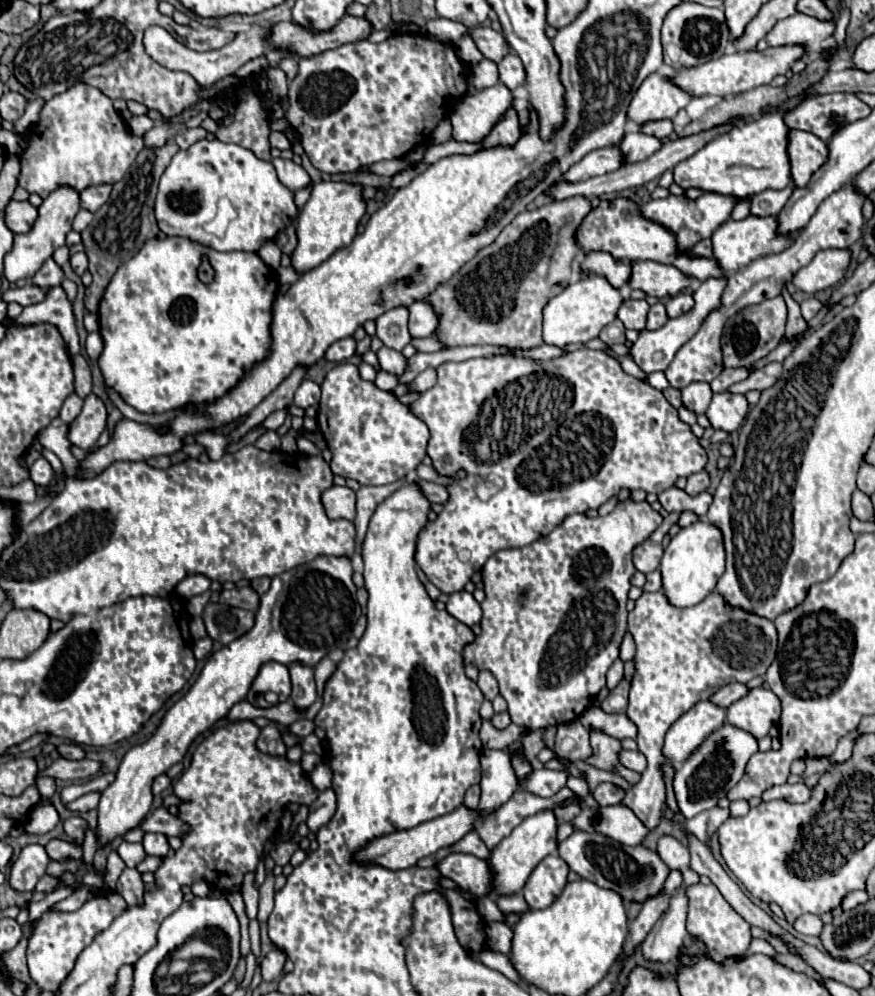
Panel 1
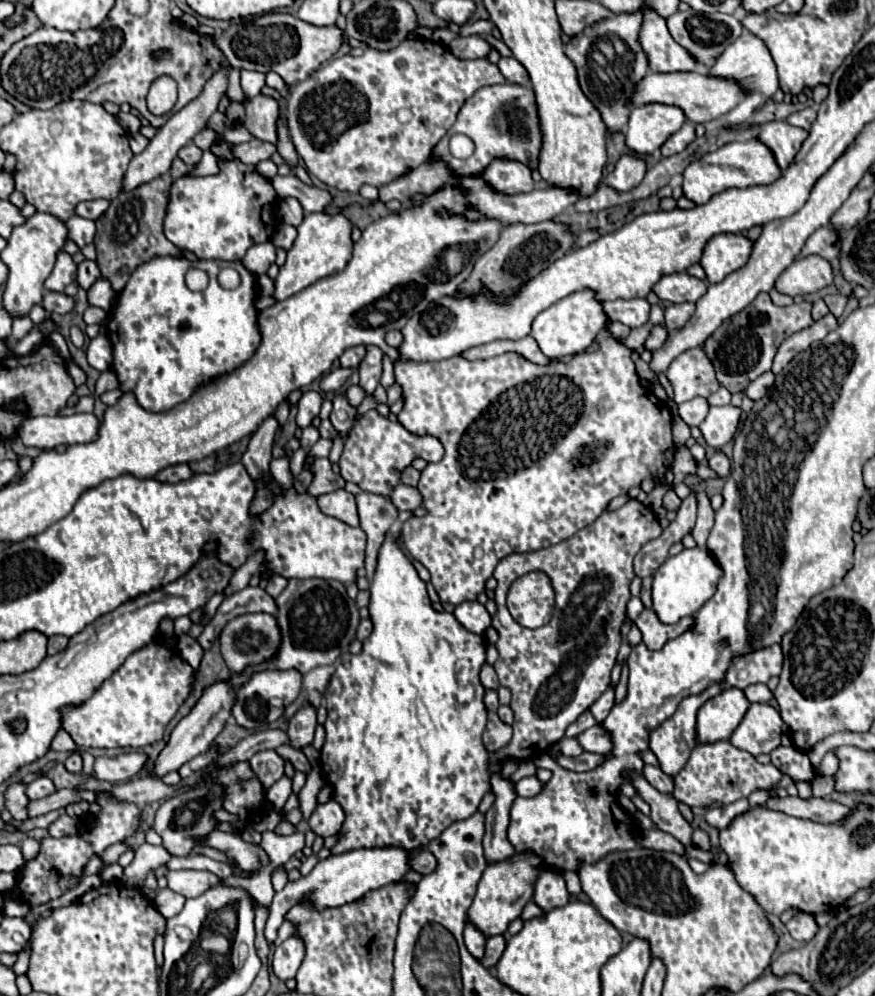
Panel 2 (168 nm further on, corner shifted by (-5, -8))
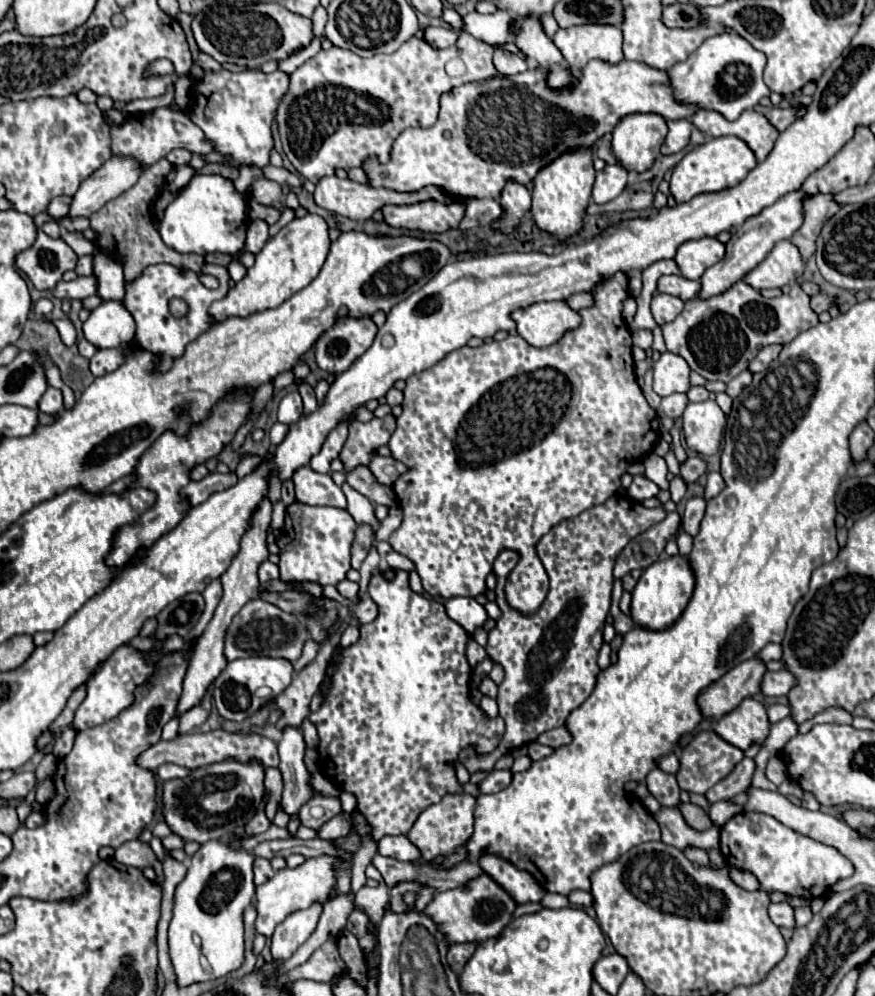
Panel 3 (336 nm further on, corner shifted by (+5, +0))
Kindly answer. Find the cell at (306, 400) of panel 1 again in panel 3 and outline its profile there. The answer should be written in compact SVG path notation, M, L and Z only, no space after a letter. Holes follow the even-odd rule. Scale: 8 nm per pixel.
M289 391L281 403L279 403L279 411L277 411L277 419L281 423L295 423L299 417L303 415L303 403L301 403L301 395L297 391Z

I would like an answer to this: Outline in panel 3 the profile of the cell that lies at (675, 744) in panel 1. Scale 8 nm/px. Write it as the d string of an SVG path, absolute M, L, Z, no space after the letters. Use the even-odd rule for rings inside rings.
M759 657L743 661L733 667L721 681L713 683L699 697L699 705L705 719L719 719L733 711L745 697L761 693L761 679L767 667Z

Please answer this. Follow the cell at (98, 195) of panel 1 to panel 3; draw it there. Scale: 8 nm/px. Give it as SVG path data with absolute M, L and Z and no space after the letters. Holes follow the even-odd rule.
M53 197L53 201L49 203L49 209L47 209L47 215L51 215L53 219L65 217L69 211L69 203L71 203L71 197Z

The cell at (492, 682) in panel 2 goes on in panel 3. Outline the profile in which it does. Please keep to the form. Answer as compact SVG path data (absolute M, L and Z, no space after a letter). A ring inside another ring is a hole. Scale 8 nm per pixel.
M469 637L469 641L467 641L467 653L465 655L467 655L467 661L471 667L475 667L477 663L481 663L487 657L485 649L473 637Z

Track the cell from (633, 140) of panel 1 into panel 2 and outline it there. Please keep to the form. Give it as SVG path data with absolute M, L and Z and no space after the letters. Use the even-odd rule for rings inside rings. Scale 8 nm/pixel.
M629 153L617 161L613 177L607 177L605 181L617 191L629 191L641 183L641 179L645 177L645 171L647 171L647 163L639 155Z

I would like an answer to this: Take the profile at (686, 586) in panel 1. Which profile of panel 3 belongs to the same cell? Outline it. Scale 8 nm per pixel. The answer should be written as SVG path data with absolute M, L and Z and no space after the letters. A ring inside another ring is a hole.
M669 557L663 561L655 561L649 569L643 571L639 577L635 589L631 591L631 619L635 625L641 629L653 629L653 631L663 631L677 617L683 613L685 605L689 603L689 597L693 595L695 587L695 577L689 567L689 563L683 557Z

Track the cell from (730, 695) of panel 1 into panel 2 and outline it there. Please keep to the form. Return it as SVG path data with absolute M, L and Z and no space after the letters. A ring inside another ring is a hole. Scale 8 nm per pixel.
M761 683L749 685L747 689L743 689L743 693L749 703L767 703L773 697L773 693L767 689L767 685L761 685Z

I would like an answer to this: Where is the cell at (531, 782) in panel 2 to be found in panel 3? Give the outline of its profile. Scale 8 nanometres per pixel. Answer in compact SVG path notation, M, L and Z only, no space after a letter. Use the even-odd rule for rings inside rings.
M493 769L481 783L477 783L479 793L487 795L487 793L497 793L501 789L505 789L511 781L511 771L497 771Z

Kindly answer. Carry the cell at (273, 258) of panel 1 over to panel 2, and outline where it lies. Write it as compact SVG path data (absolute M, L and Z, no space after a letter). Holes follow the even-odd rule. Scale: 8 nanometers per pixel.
M271 241L261 243L261 245L253 245L247 251L247 255L243 257L243 265L255 275L267 273L271 263L275 263L275 245Z

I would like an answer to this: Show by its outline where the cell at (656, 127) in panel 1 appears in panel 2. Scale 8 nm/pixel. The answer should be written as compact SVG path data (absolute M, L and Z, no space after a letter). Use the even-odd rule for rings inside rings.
M687 121L677 133L673 133L673 135L661 145L661 153L663 153L665 157L671 157L671 155L675 155L675 153L681 153L693 139L695 139L695 127L693 127L693 123Z

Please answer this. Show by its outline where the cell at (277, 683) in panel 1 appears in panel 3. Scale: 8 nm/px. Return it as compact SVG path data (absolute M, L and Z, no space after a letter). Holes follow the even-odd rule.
M247 657L247 659L235 659L229 661L227 667L221 671L221 675L215 679L213 689L213 701L221 717L231 721L243 721L249 717L251 707L251 695L257 687L267 685L273 689L273 697L277 697L293 677L293 665L287 659L273 659L273 657Z

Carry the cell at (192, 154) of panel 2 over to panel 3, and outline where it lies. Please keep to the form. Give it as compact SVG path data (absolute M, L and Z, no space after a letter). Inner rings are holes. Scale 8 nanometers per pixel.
M173 149L173 151L167 155L167 161L169 161L171 165L185 165L185 163L189 163L189 159L191 159L191 153L189 153L187 149Z

